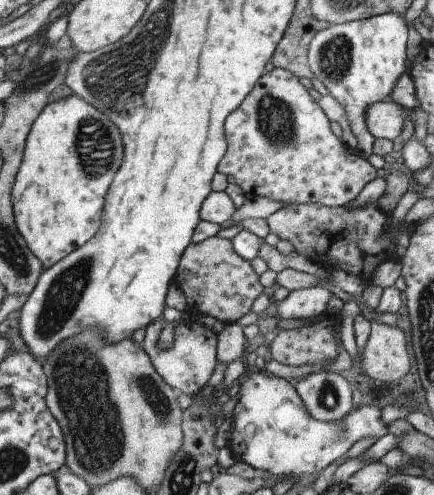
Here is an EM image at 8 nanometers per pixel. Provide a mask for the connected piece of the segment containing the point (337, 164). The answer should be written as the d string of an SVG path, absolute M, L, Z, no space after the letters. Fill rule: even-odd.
M273 68L260 76L240 106L225 118L225 151L216 170L224 174L229 183L243 190L246 197L258 194L287 205L318 203L338 208L356 198L362 186L376 177L376 171L367 160L359 158L356 148L344 148L342 141L330 131L329 124L313 93L300 84L291 72Z

